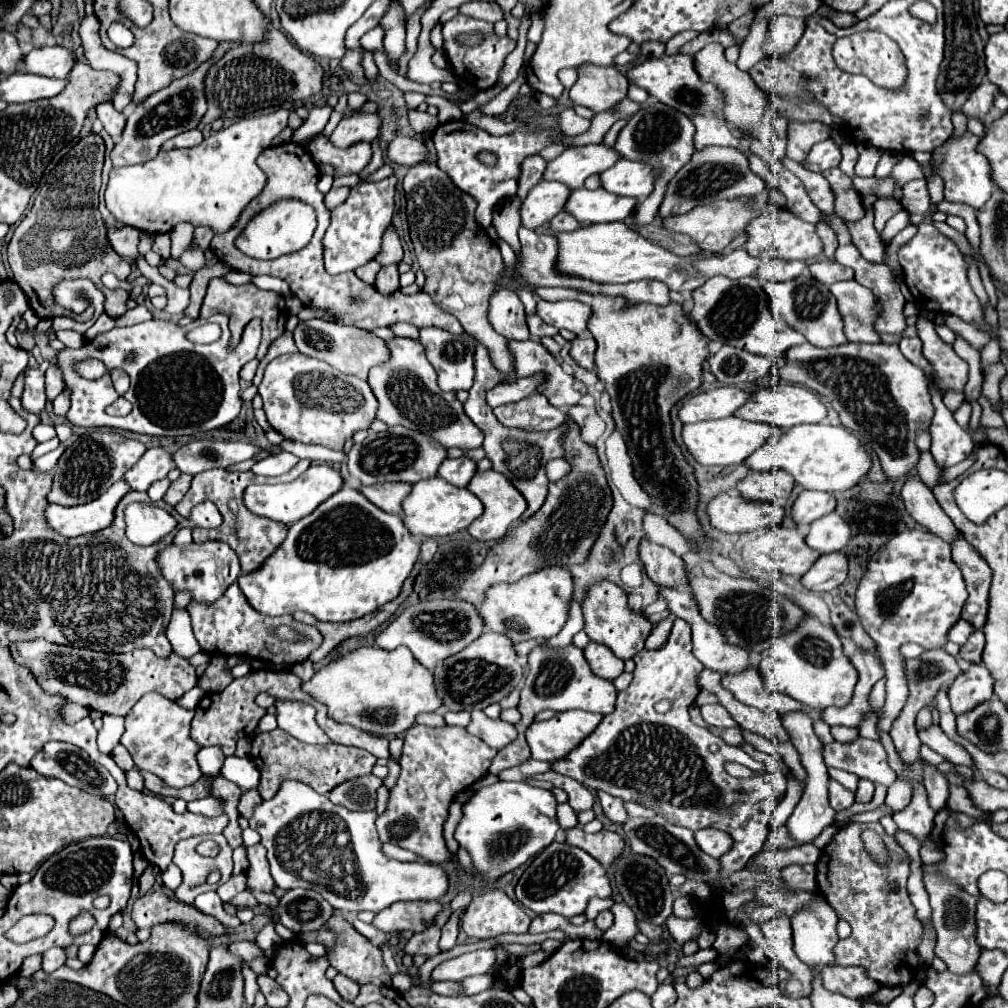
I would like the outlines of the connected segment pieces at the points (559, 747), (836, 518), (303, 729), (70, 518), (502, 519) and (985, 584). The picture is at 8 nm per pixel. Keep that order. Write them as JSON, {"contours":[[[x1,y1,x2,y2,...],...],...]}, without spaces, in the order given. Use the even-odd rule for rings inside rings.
{"contours":[[[581,710,559,712,551,720,533,722,527,728,527,742,533,748,535,760,557,762,565,758,575,746,589,736,601,722,601,714,589,714]],[[837,512,825,514,825,518,817,518,809,526,807,534,807,544,813,550,819,550,821,554,839,552,847,546,849,540,851,540,851,528]],[[275,700,277,724,293,738,307,744,331,742,329,736,315,722,315,708,297,700]],[[119,480,105,494,101,494,101,498,91,500,87,504,69,506,69,508,59,504,49,504,45,518,49,518,53,530,59,530,59,534,67,538,99,532,113,524,115,508,127,492,131,492,131,486,125,480]],[[485,470,485,472,477,472,473,476,473,480,467,486,485,506,485,514,481,514,481,518,477,518,477,522,473,522,467,532,471,534,471,538,475,540,499,540,507,534,507,530,511,528,511,524,515,524,523,512,527,510,527,500,515,490,515,486,509,482,509,478,505,474,499,474,495,470]],[[965,538,953,540,951,554,953,554,953,562,963,572,969,590,969,598,963,606,961,618,969,620,977,630,983,630,987,620,987,610,989,610,991,570,987,562,981,558,981,554]]]}

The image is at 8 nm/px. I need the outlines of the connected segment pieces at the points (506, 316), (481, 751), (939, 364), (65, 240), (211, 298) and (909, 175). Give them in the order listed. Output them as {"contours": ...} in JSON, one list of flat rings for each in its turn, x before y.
{"contours":[[[499,290,489,300,489,322,495,332,507,340,529,338,529,328,525,322,525,306,513,290]],[[413,724,405,734,403,754,399,762,401,774,397,778,397,784,389,790,389,810,385,810,377,818,379,840,411,850,419,858,433,864,453,862,453,854,447,850,443,838,443,824,449,816,449,806,455,794,467,790,487,774,495,754,497,750,485,746,465,728,429,728]],[[919,314,916,322,919,338,923,342,922,354,933,366,937,374,937,384,941,392,963,390,967,384,967,362,959,358,953,346,941,342,931,320]],[[97,134,81,138,51,170,51,174,41,184,33,208,27,212,25,220,15,228,13,238,9,240,7,256,13,270,13,280,29,298,31,310,39,318,71,313,61,306,53,304,51,288,57,280,63,278,91,278,105,294,105,314,119,318,127,312,127,292,109,290,101,284,105,272,113,272,119,280,127,280,131,266,125,262,107,240,107,226,99,212,99,186,101,186,101,166,105,158,105,142]],[[211,278,209,280,209,288,207,288,207,296,203,300,203,308,201,308,201,316,213,316,217,312,223,312,230,316,230,349,234,350,241,337,243,328,249,320,253,318,261,318,262,320,262,338,257,350,256,358,263,358,267,354,267,348,269,344,281,336,281,332,285,332,285,322,287,322,287,308,285,308,285,300,281,294,277,292,267,292,267,290,259,290,255,284,241,284,241,286,235,286,235,284,229,284,227,280,223,278]],[[905,156,901,162,897,162,889,174,893,180,895,180,895,192,893,192,893,198,901,200,903,198,903,186,909,182,909,180,915,180,915,178,923,178,921,174,921,164,915,162,911,156]]]}

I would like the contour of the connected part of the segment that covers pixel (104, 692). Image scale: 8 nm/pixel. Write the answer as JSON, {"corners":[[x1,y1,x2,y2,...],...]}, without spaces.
{"corners":[[45,640,19,642,13,644,11,650,17,664,29,666,29,670,37,674,37,680,45,692,65,694,71,702,113,716,127,716,135,702,147,692,159,692,169,700,179,700,185,692,197,686,195,668,187,658,175,652,167,658,159,658,147,648,137,648,127,654,105,654,85,648,57,646]]}

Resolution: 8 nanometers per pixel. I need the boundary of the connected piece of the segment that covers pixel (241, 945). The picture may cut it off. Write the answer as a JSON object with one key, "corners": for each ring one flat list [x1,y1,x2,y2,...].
{"corners":[[245,940,235,941,229,944,229,950,233,952,233,954,241,956,247,963,250,963,256,957,266,958,264,951,256,942]]}

